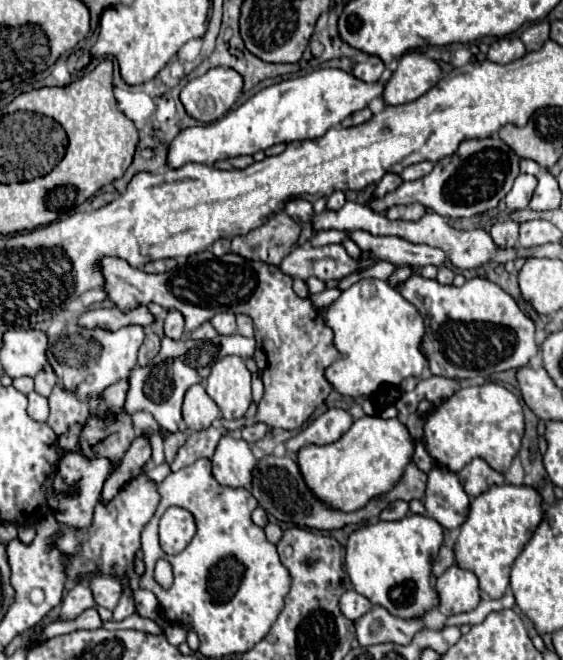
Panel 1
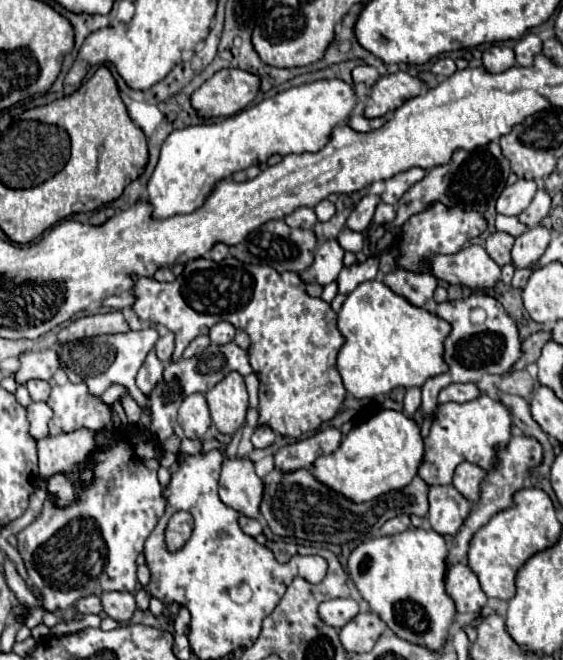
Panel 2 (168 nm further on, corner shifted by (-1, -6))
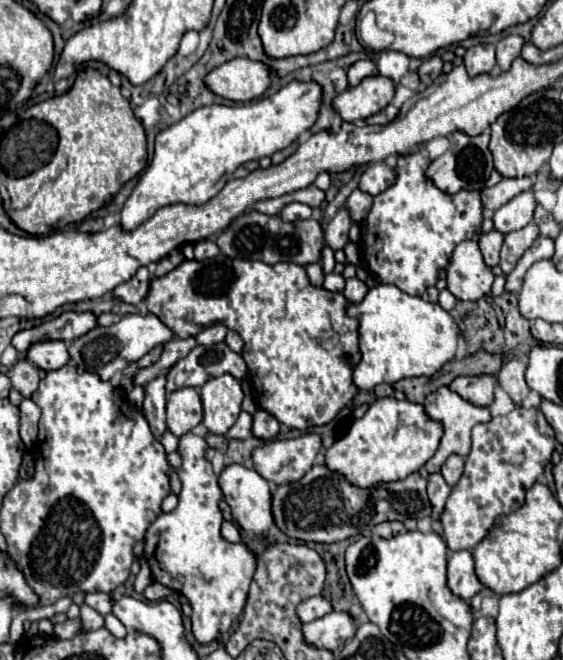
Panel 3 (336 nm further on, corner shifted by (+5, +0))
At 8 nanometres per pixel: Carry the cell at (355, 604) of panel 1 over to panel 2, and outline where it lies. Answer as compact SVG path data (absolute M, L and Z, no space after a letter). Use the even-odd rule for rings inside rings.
M337 598L337 600L323 602L317 614L327 626L339 628L343 626L343 622L349 622L351 618L355 618L355 614L359 614L359 606L351 598Z

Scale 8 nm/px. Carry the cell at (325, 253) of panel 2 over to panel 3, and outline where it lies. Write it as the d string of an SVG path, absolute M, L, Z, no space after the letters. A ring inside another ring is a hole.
M325 244L325 248L323 248L323 252L321 252L321 268L323 268L323 272L333 272L333 268L335 268L335 258L333 258L333 250Z

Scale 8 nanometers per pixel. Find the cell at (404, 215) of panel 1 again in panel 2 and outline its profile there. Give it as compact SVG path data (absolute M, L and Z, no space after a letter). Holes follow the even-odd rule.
M379 202L377 208L375 208L373 222L375 222L375 224L385 224L385 222L393 222L393 220L395 220L395 208L393 208L391 204Z

